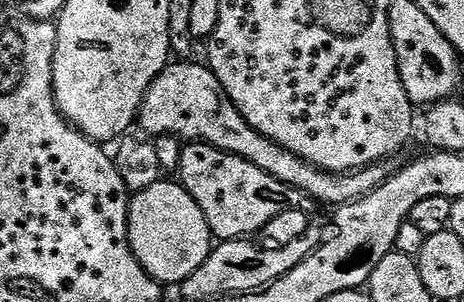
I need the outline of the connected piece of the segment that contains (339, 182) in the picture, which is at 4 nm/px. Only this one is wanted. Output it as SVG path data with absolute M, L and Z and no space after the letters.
M171 61L165 70L149 85L139 110L138 126L148 131L148 136L175 135L180 141L208 143L217 149L236 155L257 169L265 169L269 177L277 177L285 185L297 189L302 195L308 195L316 204L335 203L342 205L352 203L354 199L373 193L382 183L395 174L397 167L394 162L384 161L363 167L359 171L340 173L337 171L322 171L309 161L297 157L297 153L289 153L277 141L269 141L233 105L233 101L225 93L221 81L211 72L211 68L191 61Z

